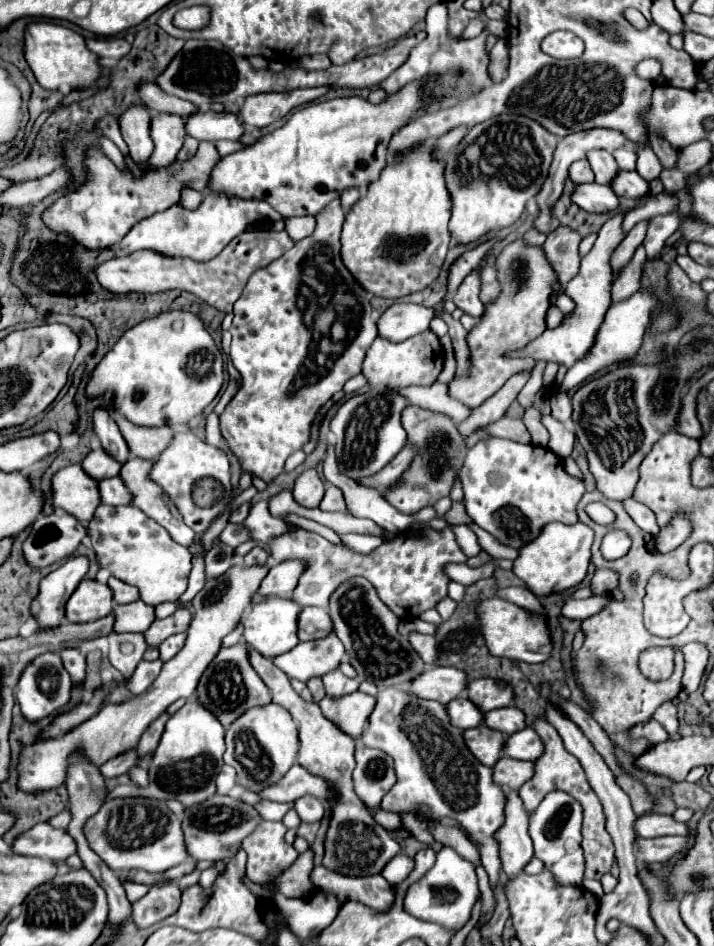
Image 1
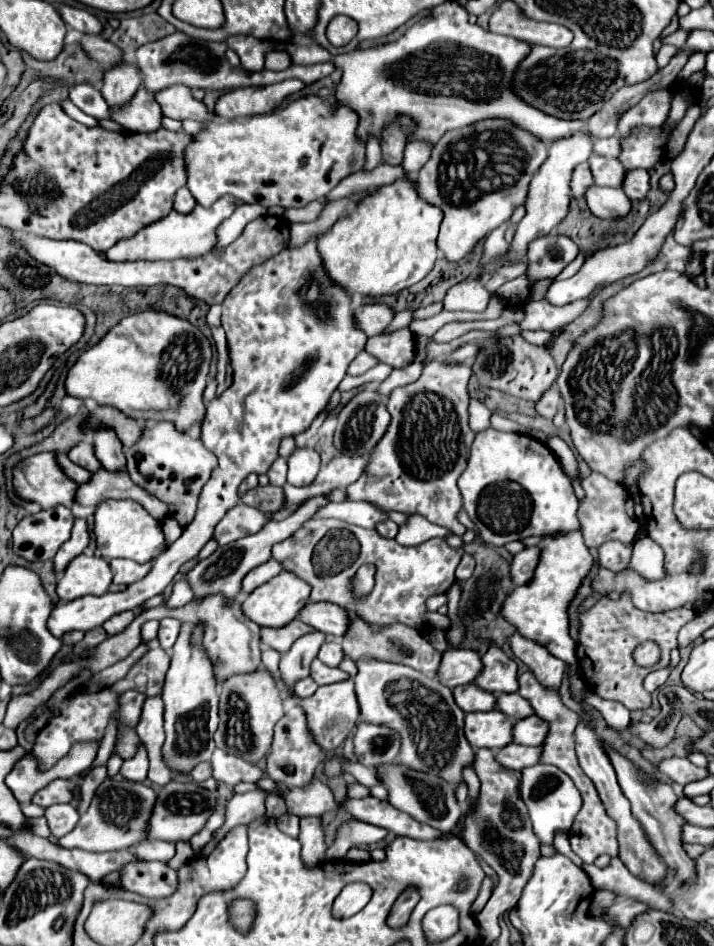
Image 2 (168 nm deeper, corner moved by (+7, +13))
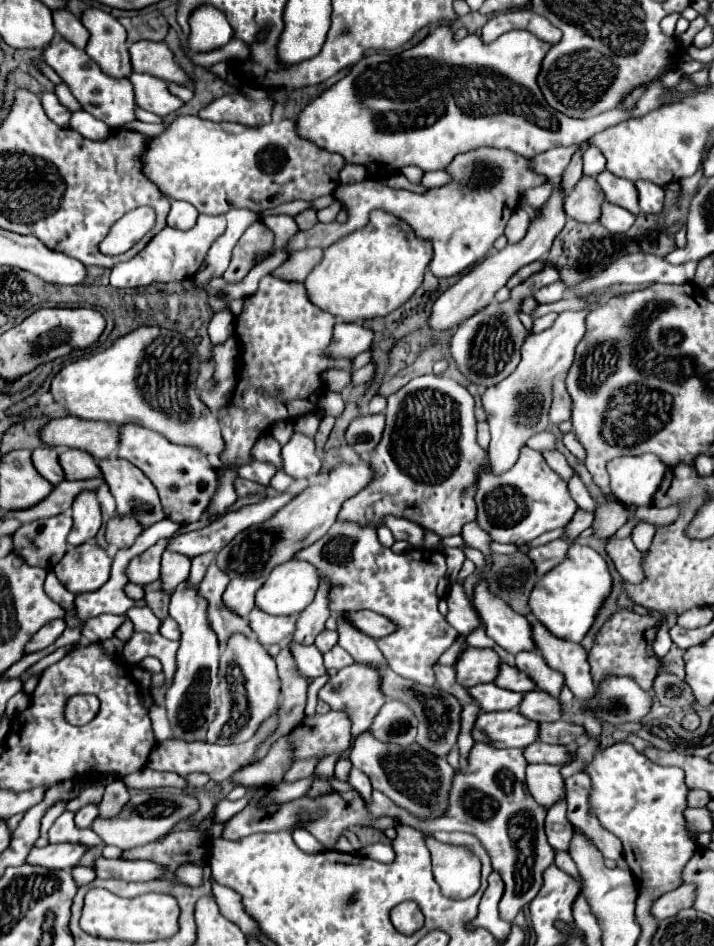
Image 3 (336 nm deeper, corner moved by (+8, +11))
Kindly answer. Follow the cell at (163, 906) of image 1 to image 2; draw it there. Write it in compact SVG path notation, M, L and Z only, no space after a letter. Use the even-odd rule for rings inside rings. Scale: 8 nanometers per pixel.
M133 862L121 870L121 886L145 898L167 898L177 890L177 872L165 862Z

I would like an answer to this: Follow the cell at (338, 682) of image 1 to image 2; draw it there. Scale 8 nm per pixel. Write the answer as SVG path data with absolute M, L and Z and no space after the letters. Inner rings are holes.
M325 642L319 650L319 656L317 656L321 662L325 662L327 666L337 666L343 662L343 648L339 642Z

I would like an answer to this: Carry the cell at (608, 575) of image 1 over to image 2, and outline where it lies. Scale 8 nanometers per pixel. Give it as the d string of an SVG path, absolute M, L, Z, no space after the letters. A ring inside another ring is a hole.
M605 542L599 548L599 566L611 572L625 570L631 558L631 548L633 546L625 546L625 544L621 546L621 542Z

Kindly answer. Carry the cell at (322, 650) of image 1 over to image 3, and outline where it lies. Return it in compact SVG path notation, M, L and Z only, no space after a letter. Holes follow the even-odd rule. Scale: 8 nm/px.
M254 608L248 616L248 624L256 634L258 642L264 646L270 646L270 644L284 644L292 636L296 628L296 618L272 616L260 608Z

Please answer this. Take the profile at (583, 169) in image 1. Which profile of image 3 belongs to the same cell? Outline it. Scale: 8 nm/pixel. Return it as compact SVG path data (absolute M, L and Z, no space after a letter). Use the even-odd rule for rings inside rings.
M582 178L576 188L564 198L564 212L572 220L580 220L582 224L592 224L600 220L600 204L604 204L606 196L598 186L596 178Z

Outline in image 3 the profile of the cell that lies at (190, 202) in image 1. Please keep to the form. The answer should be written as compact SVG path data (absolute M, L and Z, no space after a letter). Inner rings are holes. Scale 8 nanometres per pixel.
M172 202L172 210L168 214L168 226L178 230L188 230L196 224L198 210L188 202Z

